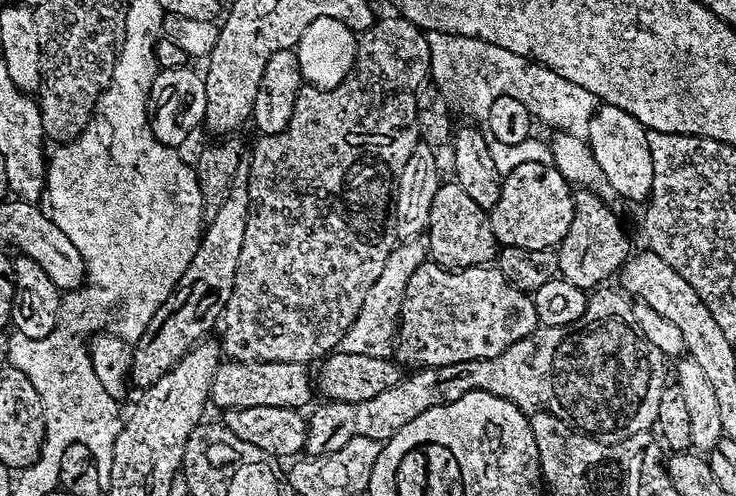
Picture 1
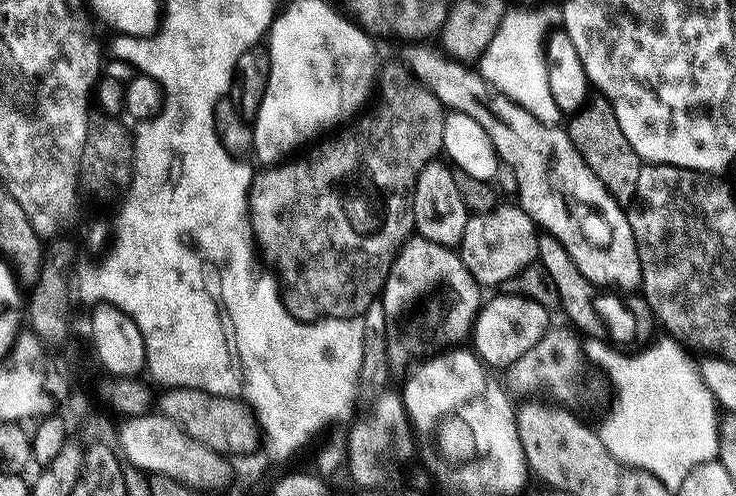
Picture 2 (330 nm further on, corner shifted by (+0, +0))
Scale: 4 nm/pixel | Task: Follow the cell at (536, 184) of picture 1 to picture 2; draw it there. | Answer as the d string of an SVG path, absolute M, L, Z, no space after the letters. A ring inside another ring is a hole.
M497 203L489 212L477 212L469 215L466 230L462 234L458 251L466 270L481 286L499 286L506 279L518 274L524 268L537 263L542 247L538 237L536 223L526 214L519 203Z

